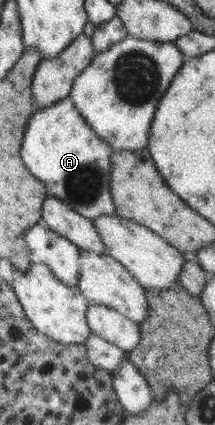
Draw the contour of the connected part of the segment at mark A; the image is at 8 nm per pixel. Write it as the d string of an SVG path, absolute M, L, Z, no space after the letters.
M68 96L52 106L38 107L27 124L22 138L22 160L26 168L46 184L47 196L68 203L88 219L116 215L110 194L110 157L114 150L90 128L71 98Z

